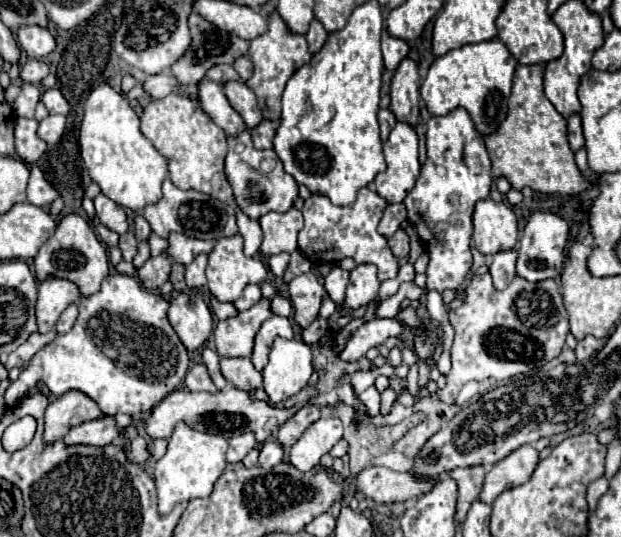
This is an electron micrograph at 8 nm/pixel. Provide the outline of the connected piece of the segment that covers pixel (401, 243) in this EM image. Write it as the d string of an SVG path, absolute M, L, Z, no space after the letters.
M399 230L393 238L389 238L389 248L391 248L391 252L393 252L393 256L397 260L405 258L409 254L409 238L407 238L407 234L403 230Z

